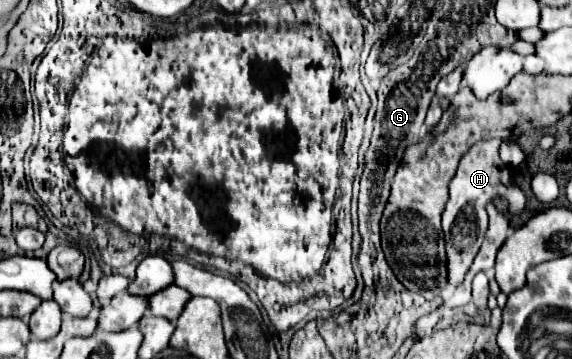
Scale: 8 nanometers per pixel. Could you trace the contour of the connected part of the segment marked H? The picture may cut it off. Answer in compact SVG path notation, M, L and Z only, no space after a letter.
M502 140L478 142L464 154L460 160L458 172L450 182L450 200L442 214L442 228L446 236L446 254L448 254L448 280L452 286L458 286L464 280L474 256L478 254L484 234L488 230L488 212L486 204L494 198L504 198L510 204L510 214L518 214L526 206L526 196L512 178L512 168L500 160L498 148Z

